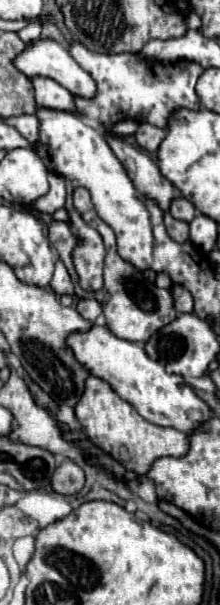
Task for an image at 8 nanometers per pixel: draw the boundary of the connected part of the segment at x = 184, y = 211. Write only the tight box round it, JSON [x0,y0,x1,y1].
[170,197,196,221]

